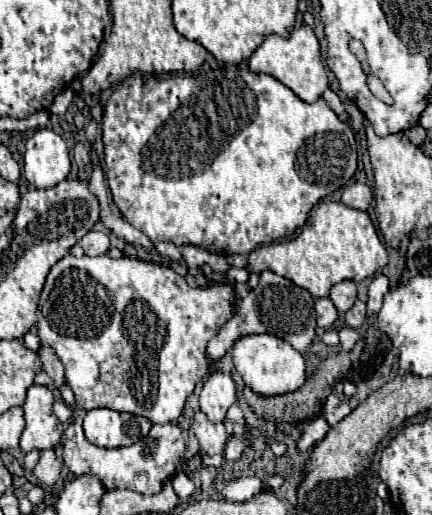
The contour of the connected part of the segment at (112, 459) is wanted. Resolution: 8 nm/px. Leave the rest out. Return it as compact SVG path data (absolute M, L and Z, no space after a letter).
M175 423L153 425L149 435L143 437L139 443L117 449L105 449L93 445L85 439L81 425L69 425L63 441L63 463L73 475L91 473L99 477L109 491L125 487L143 495L155 495L161 491L161 485L175 475L175 469L183 457L183 449L185 449L183 431Z

